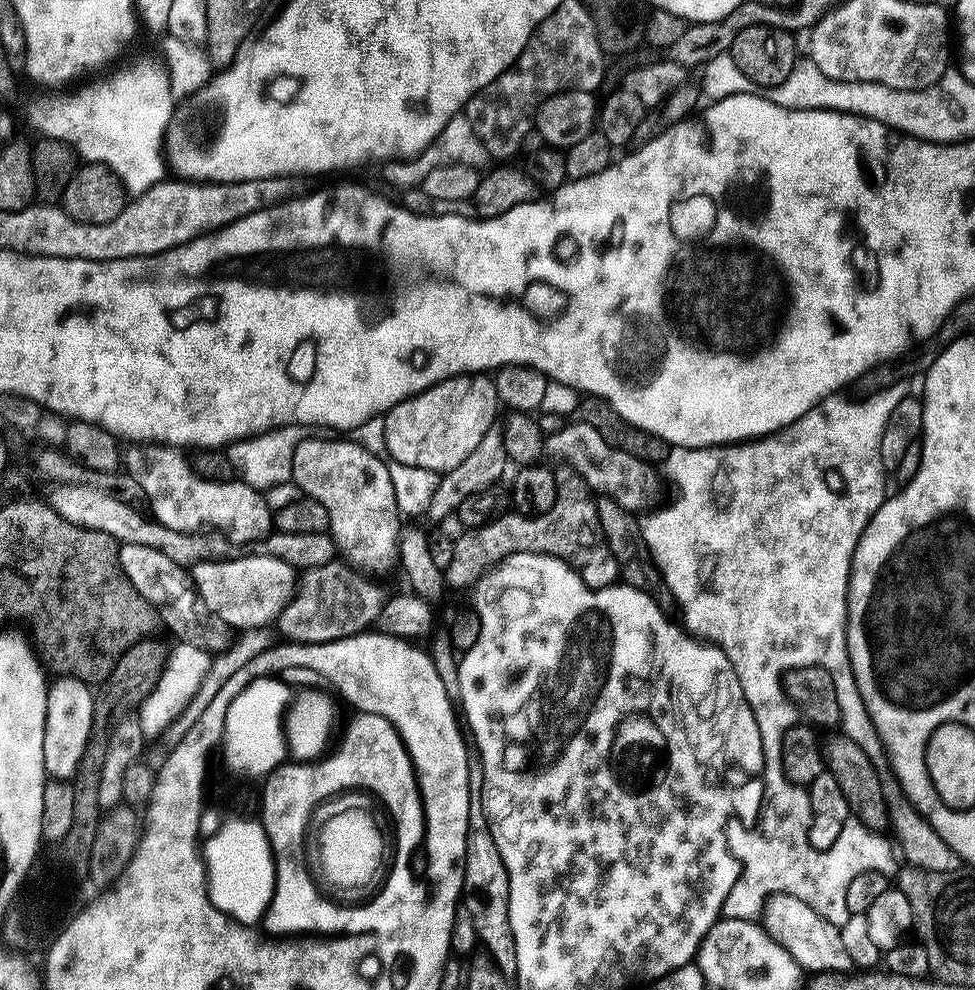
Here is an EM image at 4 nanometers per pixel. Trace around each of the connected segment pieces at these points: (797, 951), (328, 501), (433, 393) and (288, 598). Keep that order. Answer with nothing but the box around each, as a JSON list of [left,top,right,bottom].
[[762,892,853,973],[290,438,396,514],[384,374,502,474],[190,555,298,629]]

